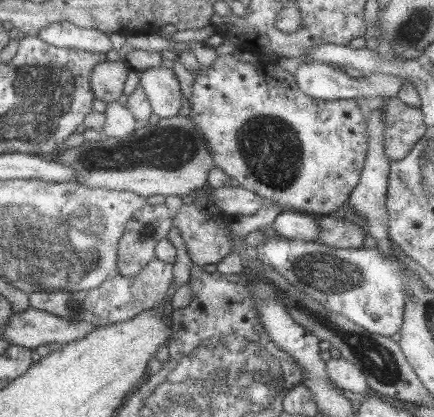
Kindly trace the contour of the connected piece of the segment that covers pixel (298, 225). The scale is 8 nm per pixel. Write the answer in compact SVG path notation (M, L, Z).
M288 210L279 211L270 227L282 238L318 242L316 216L308 213Z

